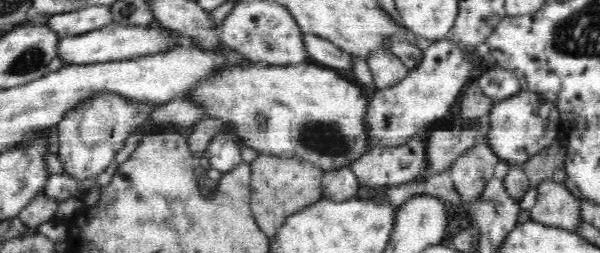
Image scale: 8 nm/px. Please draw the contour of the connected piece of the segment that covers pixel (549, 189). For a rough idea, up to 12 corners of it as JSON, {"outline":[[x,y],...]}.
{"outline":[[564,184],[537,187],[531,219],[580,229],[581,201]]}

